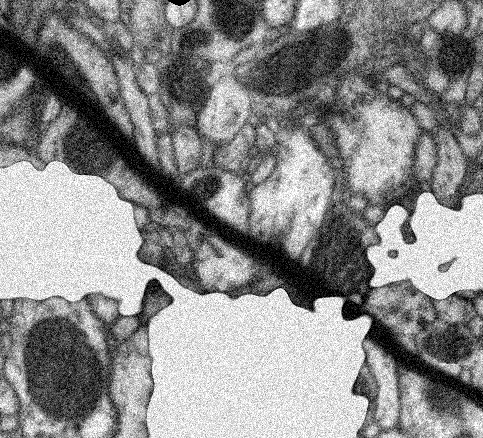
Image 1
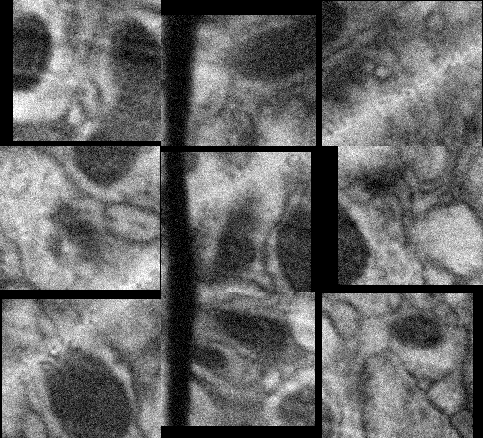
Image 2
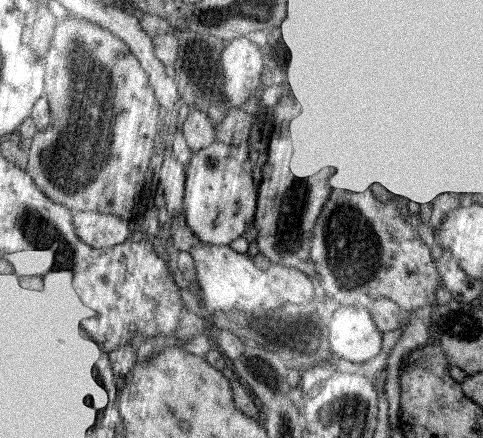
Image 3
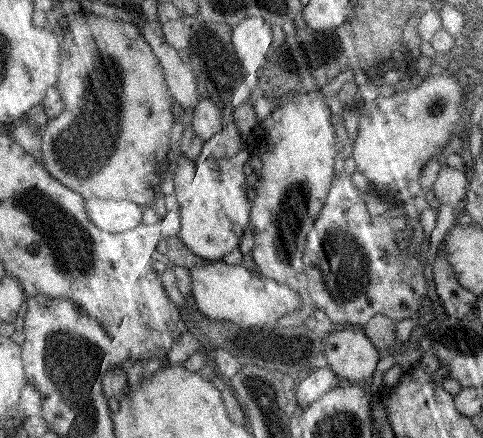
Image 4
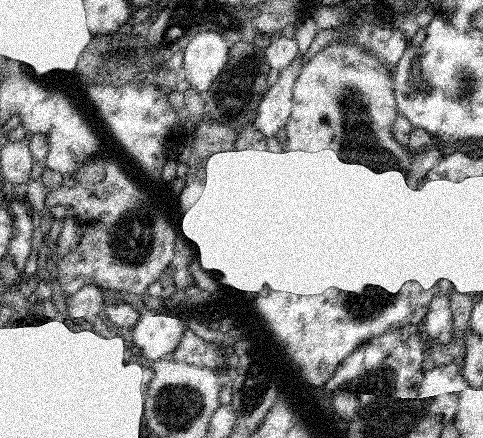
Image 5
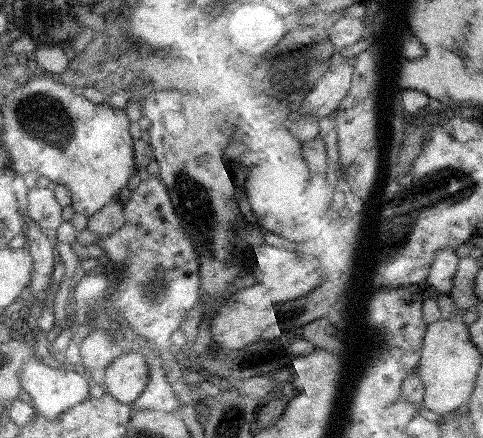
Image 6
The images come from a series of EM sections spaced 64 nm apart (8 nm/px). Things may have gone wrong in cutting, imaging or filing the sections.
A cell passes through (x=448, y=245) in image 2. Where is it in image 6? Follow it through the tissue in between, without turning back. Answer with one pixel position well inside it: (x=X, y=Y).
(x=6, y=274)

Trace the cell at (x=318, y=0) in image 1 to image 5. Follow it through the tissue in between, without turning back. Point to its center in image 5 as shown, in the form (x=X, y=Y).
(x=97, y=11)

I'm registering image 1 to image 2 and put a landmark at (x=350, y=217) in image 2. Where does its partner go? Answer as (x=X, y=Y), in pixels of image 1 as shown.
(x=363, y=241)

